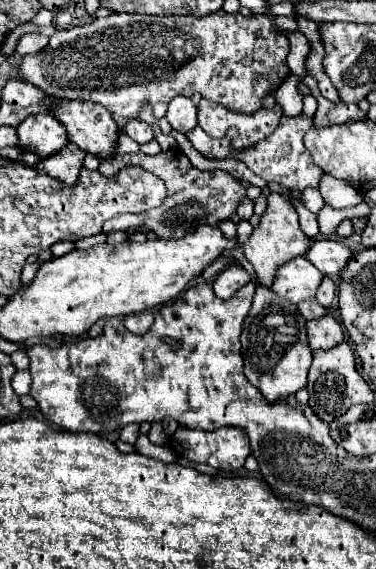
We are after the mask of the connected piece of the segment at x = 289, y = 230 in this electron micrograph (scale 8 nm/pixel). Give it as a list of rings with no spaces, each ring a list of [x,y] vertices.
[[[270,193],[266,215],[262,215],[260,225],[252,231],[248,243],[244,245],[244,255],[250,261],[250,265],[254,267],[258,283],[268,285],[268,289],[270,289],[276,269],[282,267],[286,261],[304,255],[308,251],[308,247],[310,247],[310,239],[300,229],[298,213],[294,211],[292,203],[286,197],[278,195],[278,193]]]

